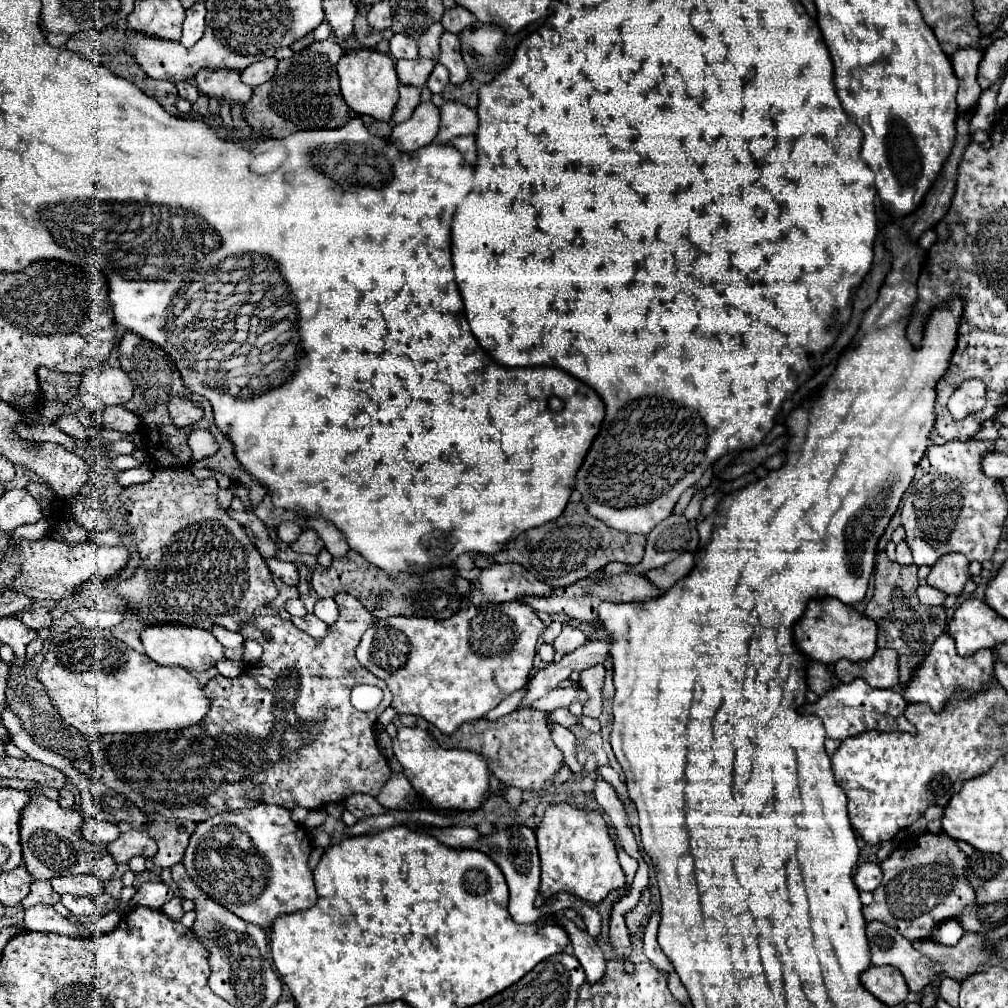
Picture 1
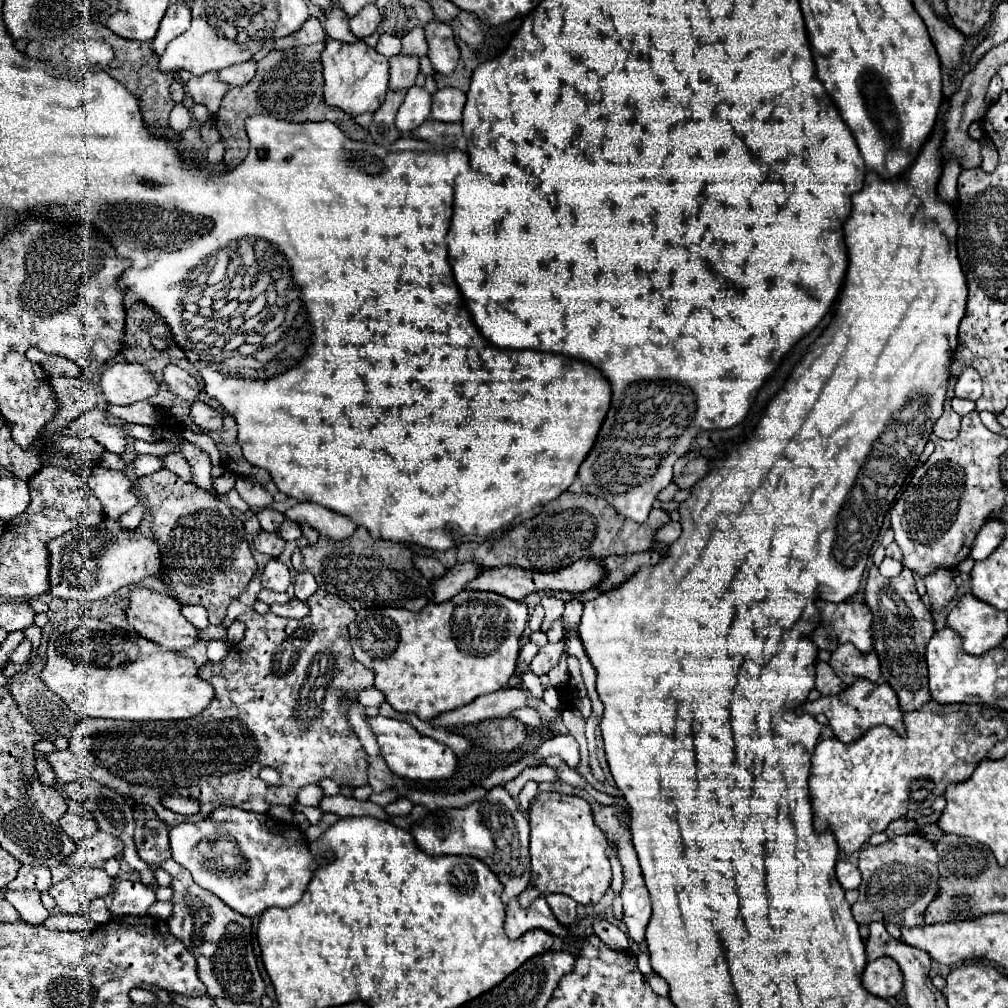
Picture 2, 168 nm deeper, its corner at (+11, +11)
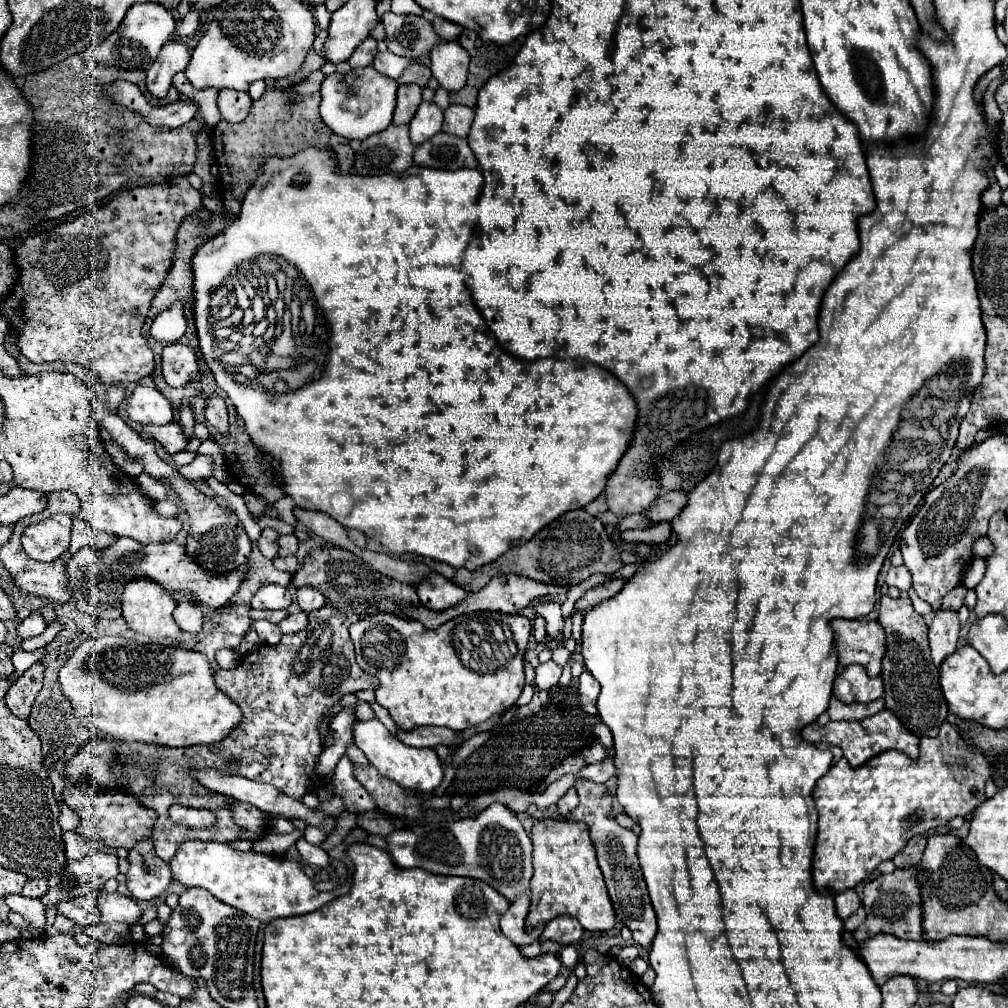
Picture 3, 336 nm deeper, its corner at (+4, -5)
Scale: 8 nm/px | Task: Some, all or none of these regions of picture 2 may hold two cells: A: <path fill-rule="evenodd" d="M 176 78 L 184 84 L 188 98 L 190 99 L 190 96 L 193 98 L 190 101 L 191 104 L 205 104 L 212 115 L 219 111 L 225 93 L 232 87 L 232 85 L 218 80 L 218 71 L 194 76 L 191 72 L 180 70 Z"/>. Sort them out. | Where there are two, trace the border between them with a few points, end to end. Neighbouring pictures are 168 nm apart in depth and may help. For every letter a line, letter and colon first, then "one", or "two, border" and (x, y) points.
A: one

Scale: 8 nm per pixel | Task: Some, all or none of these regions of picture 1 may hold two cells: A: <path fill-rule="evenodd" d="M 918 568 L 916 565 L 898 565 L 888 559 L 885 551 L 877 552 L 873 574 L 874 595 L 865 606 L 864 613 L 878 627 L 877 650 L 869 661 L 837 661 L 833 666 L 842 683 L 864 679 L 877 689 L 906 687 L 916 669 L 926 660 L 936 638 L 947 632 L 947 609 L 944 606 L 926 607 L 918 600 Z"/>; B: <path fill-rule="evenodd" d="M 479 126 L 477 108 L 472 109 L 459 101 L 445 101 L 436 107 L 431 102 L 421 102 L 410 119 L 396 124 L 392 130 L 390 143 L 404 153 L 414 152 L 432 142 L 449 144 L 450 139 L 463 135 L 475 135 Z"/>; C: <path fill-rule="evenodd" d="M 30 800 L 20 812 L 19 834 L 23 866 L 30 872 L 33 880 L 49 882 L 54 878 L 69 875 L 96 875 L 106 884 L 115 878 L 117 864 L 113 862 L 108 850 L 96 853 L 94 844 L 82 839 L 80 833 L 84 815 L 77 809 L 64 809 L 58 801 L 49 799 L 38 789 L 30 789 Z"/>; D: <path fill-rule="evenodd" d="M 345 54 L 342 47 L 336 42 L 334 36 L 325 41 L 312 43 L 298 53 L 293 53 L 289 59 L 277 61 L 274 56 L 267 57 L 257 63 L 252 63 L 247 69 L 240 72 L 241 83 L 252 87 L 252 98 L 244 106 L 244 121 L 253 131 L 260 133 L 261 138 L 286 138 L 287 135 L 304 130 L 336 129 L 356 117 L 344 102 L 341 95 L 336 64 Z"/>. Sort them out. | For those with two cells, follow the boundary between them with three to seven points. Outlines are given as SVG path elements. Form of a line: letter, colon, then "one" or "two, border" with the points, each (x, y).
A: two, border (877, 648), (888, 647), (895, 651), (898, 658), (898, 687)
B: two, border (439, 107), (439, 124), (434, 138), (436, 141)
C: one
D: two, border (278, 61), (272, 76), (252, 88)

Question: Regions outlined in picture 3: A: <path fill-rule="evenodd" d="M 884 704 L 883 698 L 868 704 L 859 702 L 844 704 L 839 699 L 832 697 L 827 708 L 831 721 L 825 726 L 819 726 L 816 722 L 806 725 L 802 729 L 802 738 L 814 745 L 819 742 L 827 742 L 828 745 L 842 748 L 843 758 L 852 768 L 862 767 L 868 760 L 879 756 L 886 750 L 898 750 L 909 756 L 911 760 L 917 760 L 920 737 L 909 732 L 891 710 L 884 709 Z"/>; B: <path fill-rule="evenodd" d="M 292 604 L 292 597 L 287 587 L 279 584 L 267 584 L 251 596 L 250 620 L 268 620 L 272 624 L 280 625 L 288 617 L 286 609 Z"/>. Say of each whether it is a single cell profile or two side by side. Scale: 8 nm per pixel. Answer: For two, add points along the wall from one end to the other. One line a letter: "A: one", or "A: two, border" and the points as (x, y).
A: two, border (883, 709), (863, 719), (831, 721)
B: two, border (251, 609), (268, 609), (285, 610)

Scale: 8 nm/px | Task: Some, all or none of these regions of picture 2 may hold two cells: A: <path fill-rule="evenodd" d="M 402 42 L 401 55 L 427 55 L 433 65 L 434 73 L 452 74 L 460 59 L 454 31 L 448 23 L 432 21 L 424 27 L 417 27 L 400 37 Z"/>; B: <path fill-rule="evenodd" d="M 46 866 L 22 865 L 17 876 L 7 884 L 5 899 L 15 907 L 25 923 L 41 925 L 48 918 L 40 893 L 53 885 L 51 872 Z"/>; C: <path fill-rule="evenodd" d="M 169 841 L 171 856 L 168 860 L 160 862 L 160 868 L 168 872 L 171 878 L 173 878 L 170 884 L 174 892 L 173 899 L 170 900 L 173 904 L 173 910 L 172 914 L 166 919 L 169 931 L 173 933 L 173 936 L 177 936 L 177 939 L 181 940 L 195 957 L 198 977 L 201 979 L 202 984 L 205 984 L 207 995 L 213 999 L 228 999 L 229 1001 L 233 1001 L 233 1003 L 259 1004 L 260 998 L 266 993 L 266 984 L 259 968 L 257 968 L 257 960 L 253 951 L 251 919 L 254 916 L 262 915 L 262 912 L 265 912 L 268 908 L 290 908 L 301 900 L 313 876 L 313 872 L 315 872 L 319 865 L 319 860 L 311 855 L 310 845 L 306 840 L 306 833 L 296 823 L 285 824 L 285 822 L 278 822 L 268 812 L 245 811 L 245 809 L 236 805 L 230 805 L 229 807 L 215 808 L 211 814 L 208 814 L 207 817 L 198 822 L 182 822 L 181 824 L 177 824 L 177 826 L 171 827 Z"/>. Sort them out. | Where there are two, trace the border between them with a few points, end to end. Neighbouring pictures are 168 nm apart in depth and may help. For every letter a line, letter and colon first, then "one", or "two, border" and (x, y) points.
A: two, border (424, 27), (423, 33), (428, 48), (427, 54)
B: two, border (7, 890), (35, 889), (39, 893)
C: two, border (171, 856), (196, 883), (250, 919)

